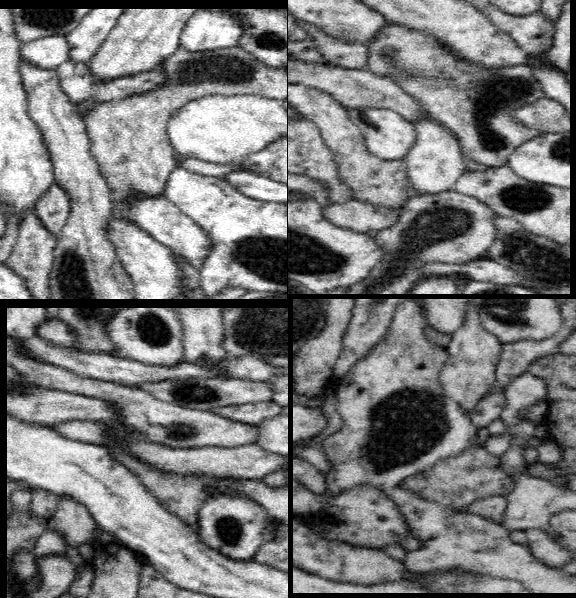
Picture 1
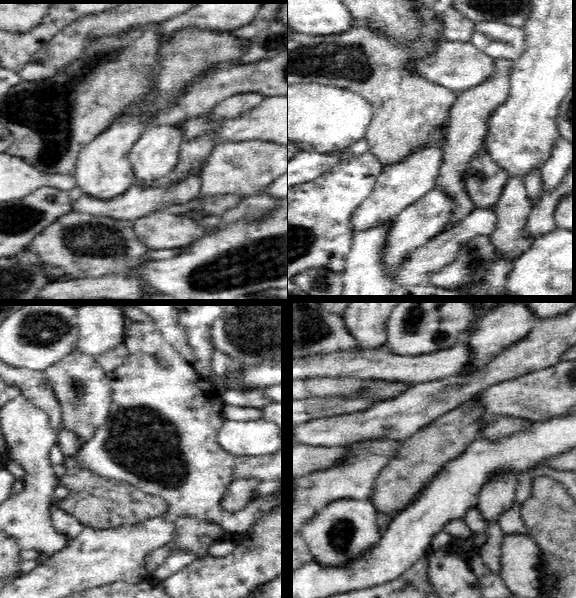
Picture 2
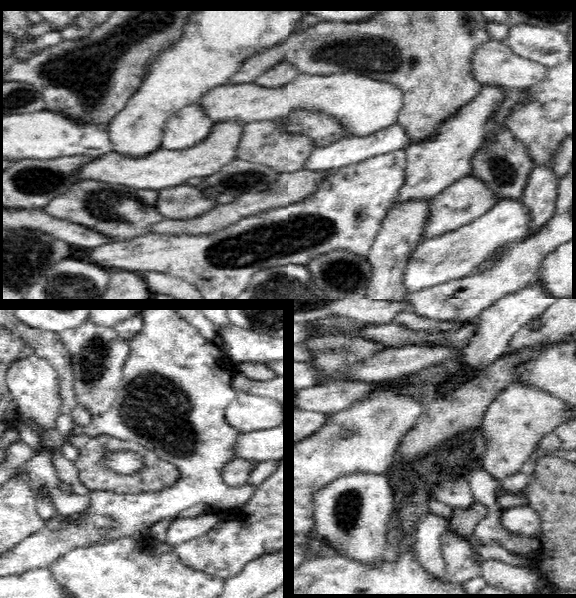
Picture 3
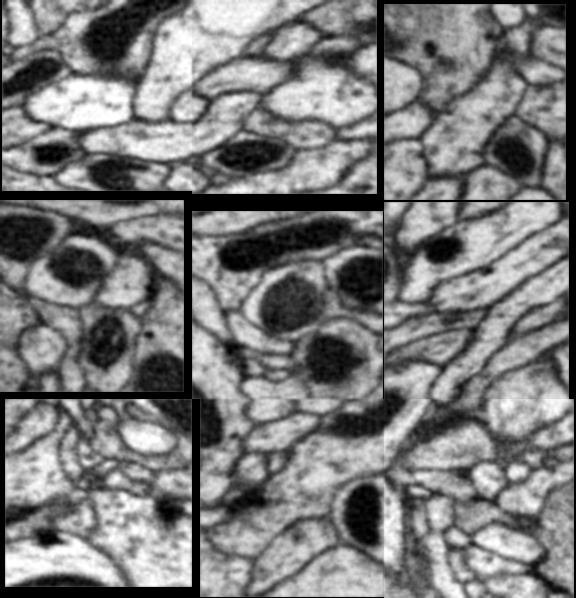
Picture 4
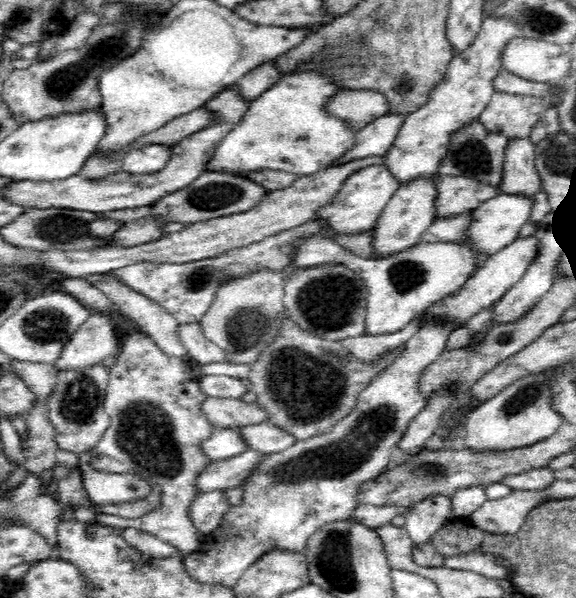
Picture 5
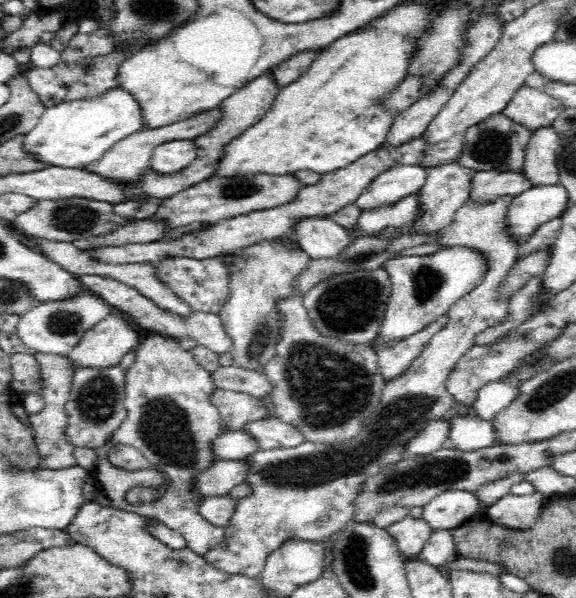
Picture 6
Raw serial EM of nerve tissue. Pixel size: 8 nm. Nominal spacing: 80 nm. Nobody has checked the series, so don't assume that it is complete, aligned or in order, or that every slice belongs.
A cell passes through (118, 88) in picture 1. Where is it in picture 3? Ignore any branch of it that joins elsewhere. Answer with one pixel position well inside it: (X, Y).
(495, 63)

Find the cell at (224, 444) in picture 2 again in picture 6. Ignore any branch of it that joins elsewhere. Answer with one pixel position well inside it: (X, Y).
(238, 444)

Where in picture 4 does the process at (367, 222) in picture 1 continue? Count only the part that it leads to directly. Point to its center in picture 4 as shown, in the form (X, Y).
(191, 178)

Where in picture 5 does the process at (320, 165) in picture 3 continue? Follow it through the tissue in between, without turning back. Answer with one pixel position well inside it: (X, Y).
(376, 138)

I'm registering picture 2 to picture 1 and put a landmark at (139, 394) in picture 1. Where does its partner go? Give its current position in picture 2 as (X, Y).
(426, 388)

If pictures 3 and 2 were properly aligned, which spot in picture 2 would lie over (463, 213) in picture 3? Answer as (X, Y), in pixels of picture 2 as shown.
(438, 215)

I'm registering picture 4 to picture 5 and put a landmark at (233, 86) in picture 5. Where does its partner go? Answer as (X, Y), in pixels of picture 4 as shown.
(269, 40)

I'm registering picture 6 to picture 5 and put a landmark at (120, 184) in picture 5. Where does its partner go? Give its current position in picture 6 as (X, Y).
(144, 177)

